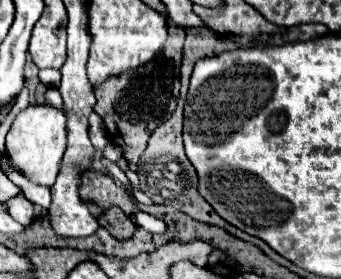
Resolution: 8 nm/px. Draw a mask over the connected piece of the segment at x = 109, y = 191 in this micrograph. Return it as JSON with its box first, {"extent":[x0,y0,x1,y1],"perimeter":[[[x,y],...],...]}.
{"extent":[79,170,137,222],"perimeter":[[[95,170],[83,172],[81,184],[79,184],[79,196],[83,202],[93,200],[93,204],[97,204],[103,210],[117,206],[127,214],[129,220],[135,222],[135,212],[137,212],[133,208],[135,200],[123,188],[119,188],[109,174],[95,172]]]}

